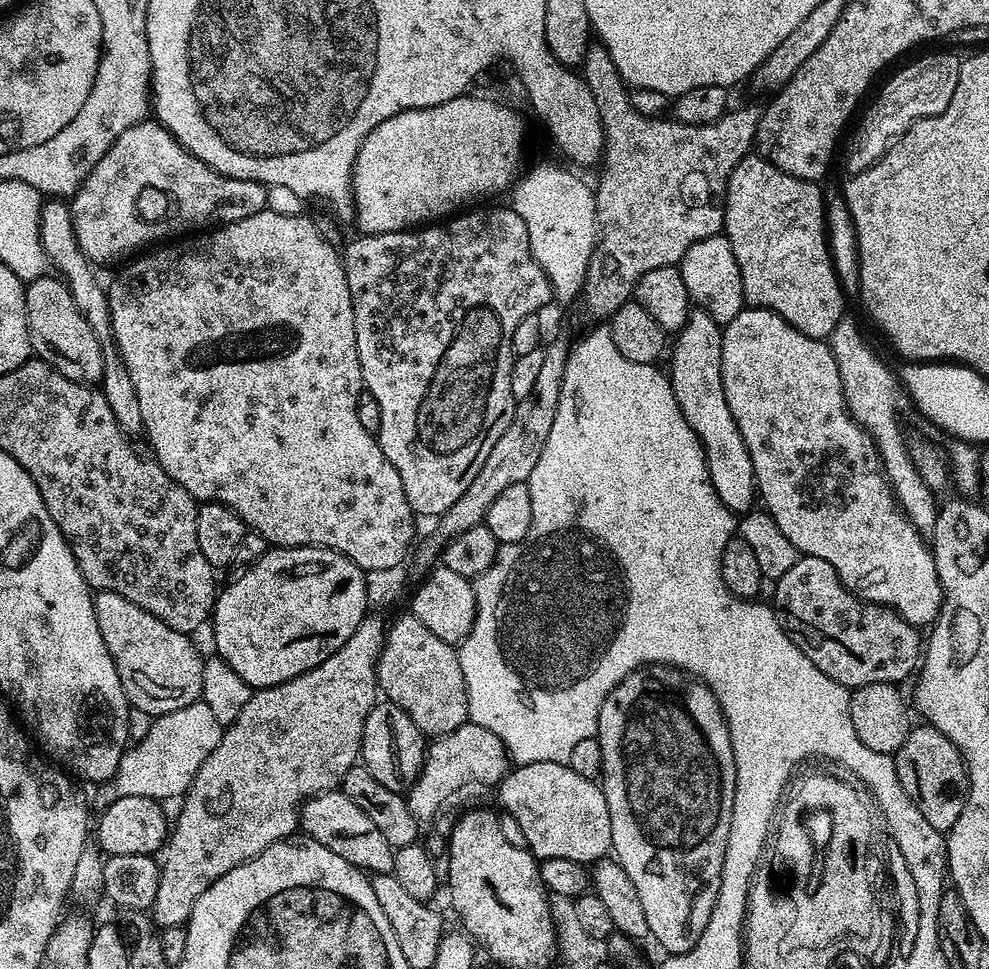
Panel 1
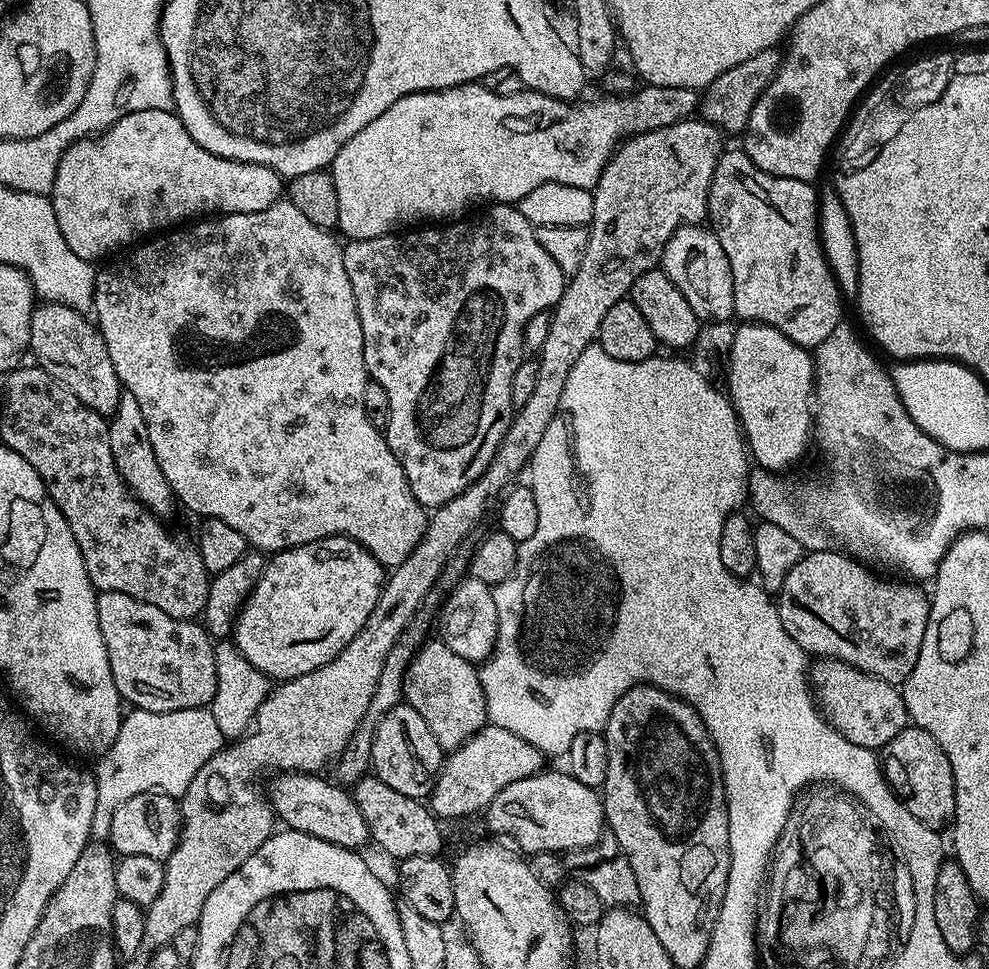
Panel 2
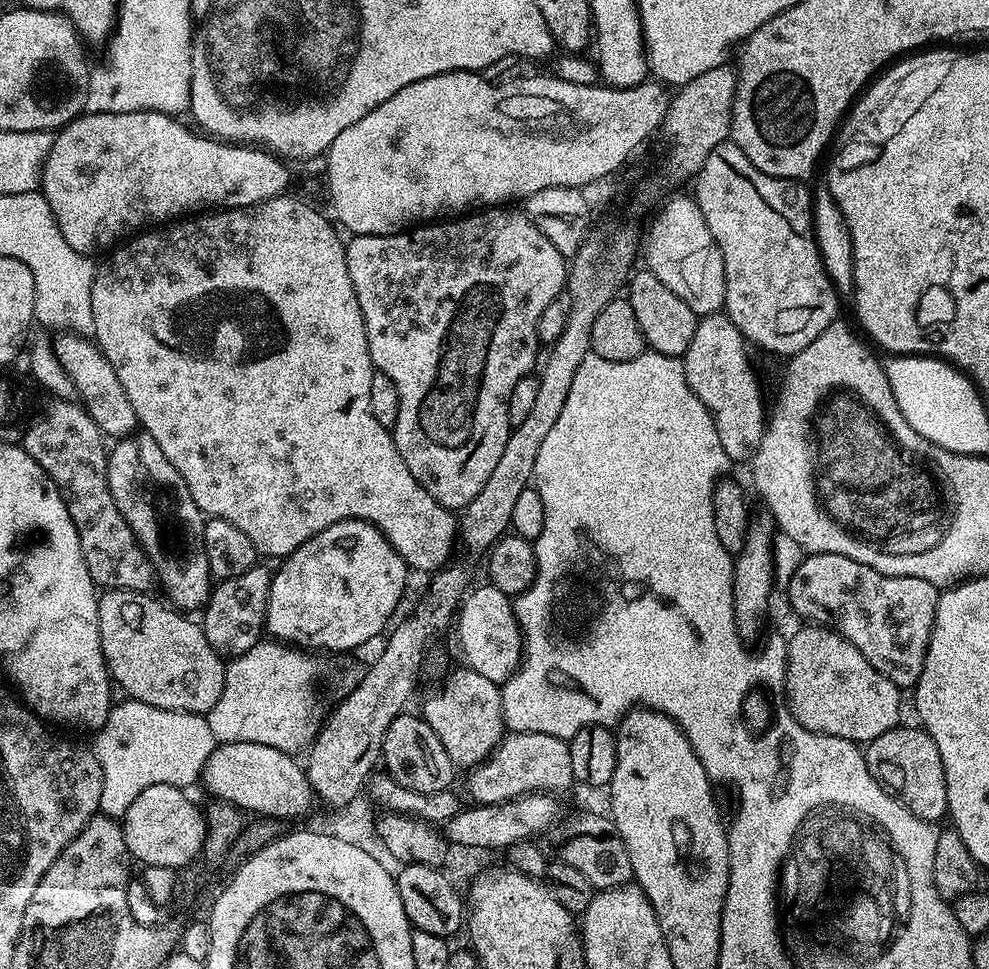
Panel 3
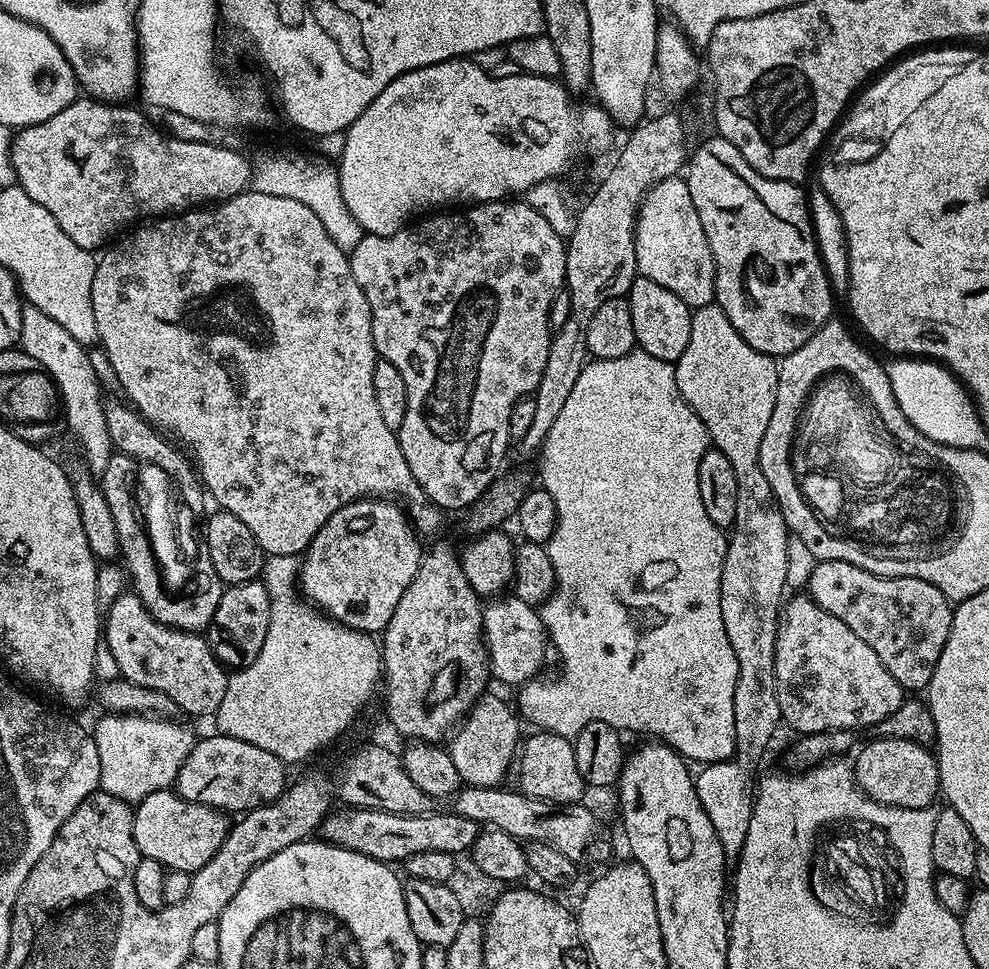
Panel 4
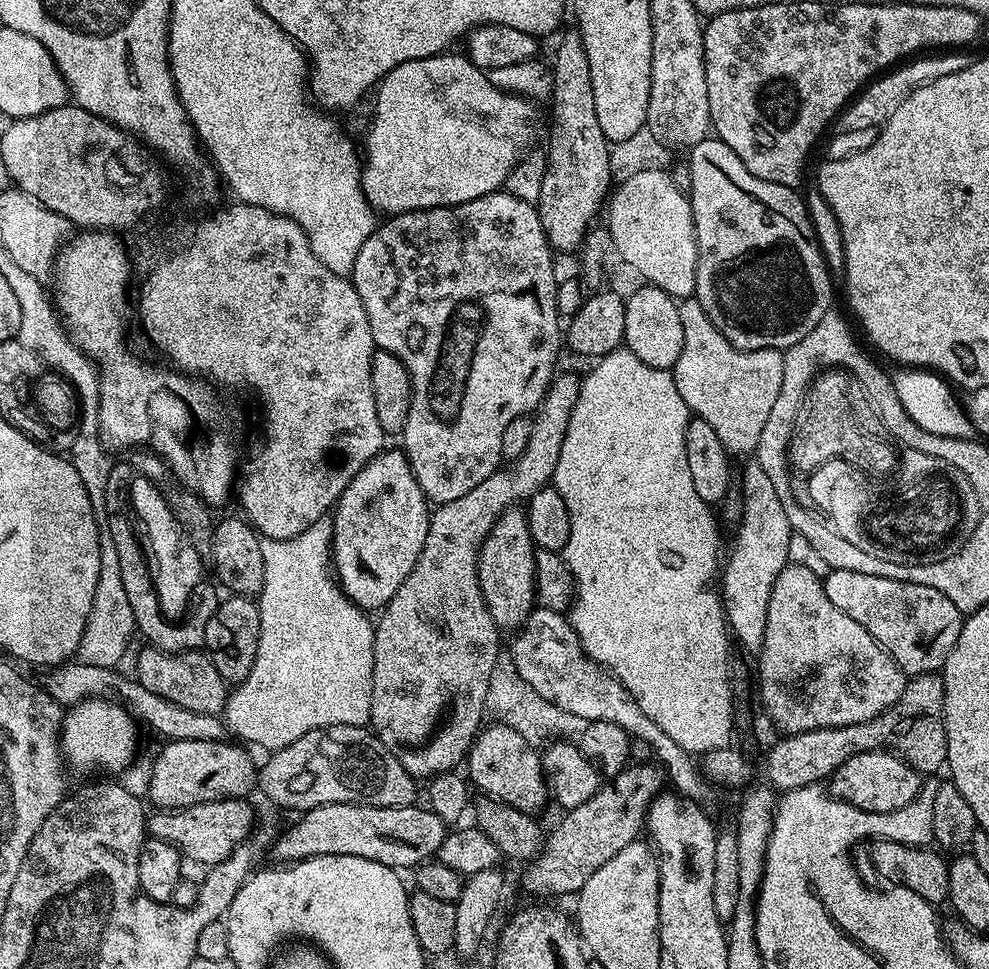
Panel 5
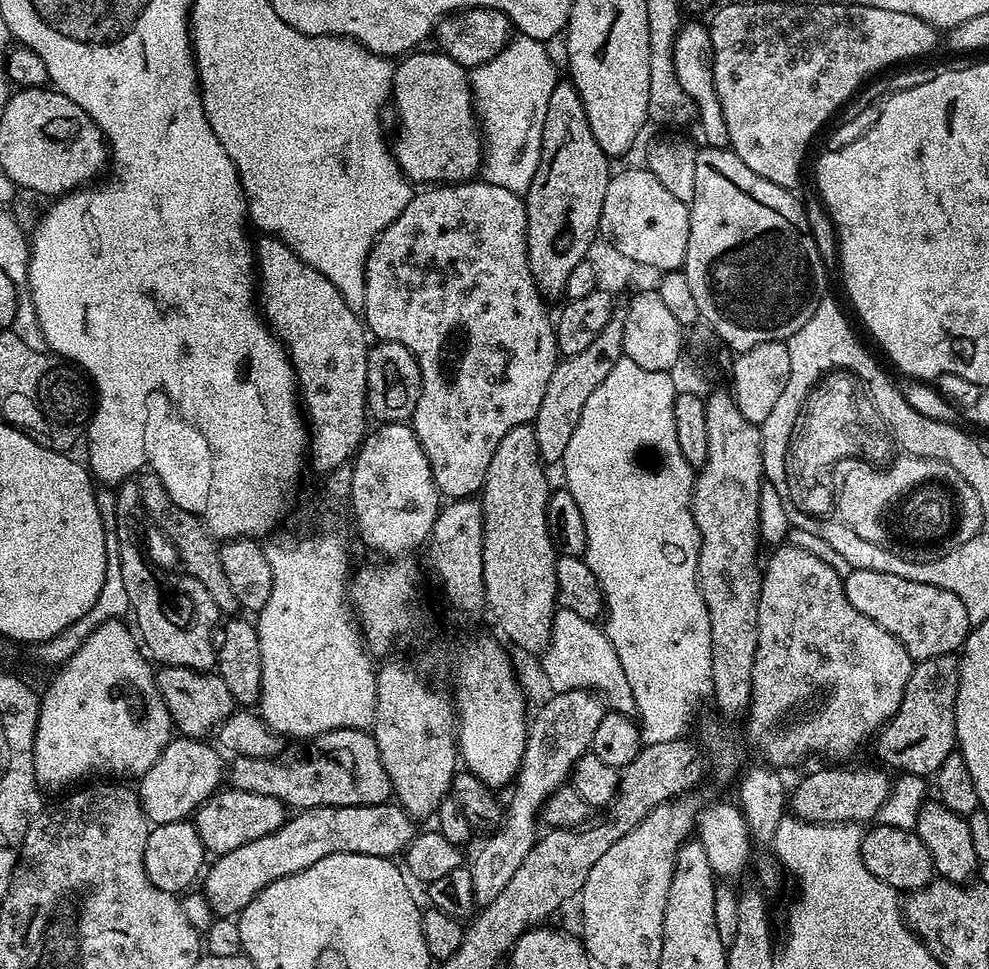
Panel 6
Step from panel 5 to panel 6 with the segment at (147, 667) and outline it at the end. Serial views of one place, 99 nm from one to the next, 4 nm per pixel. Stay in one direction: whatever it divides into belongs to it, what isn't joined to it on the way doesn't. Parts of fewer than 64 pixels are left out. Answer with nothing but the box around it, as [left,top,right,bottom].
[156,666,234,740]

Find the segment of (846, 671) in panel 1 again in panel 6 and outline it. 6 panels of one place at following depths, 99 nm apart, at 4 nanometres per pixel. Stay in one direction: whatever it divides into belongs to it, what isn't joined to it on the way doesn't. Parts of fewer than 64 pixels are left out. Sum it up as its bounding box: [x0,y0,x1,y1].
[843,568,973,662]

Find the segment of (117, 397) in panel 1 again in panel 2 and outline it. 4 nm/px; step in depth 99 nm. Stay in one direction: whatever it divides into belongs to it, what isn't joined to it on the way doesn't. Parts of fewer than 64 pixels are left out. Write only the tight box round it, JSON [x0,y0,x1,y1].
[108,391,178,518]

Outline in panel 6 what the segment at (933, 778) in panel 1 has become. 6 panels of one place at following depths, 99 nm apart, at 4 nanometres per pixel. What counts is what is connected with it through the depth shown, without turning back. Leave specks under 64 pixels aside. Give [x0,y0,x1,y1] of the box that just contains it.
[790,766,894,824]

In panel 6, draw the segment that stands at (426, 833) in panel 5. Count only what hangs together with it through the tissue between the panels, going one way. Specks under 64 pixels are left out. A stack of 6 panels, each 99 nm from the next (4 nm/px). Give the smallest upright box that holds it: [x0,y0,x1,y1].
[202,804,418,917]

